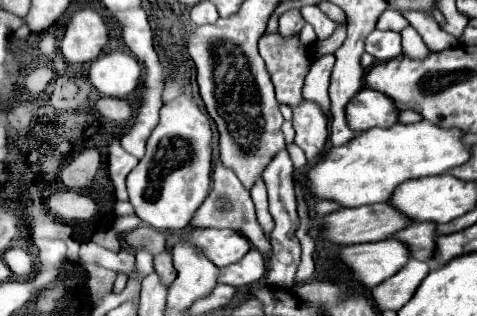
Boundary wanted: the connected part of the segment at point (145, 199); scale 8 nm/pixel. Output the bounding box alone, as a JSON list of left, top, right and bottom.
[128,96,212,232]

